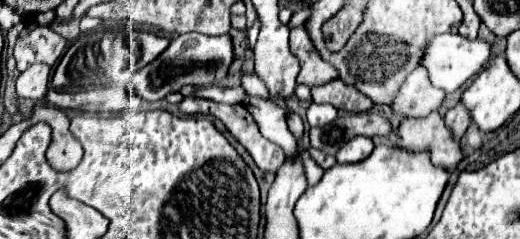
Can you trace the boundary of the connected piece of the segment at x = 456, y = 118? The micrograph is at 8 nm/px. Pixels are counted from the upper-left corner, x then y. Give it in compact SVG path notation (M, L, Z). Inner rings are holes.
M458 103L456 107L452 107L452 109L446 113L444 121L448 123L448 129L452 131L452 135L454 135L456 141L458 141L458 139L462 139L462 135L466 133L466 129L468 129L468 125L470 125L470 113L468 113L468 109L462 107L462 103Z

